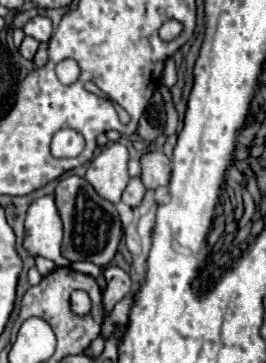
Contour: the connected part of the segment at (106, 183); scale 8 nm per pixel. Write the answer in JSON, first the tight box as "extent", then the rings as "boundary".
{"extent":[86,143,130,203],"boundary":[[[108,143],[102,151],[92,159],[86,179],[92,183],[96,193],[112,203],[118,203],[128,181],[128,161],[130,153],[122,143]]]}

